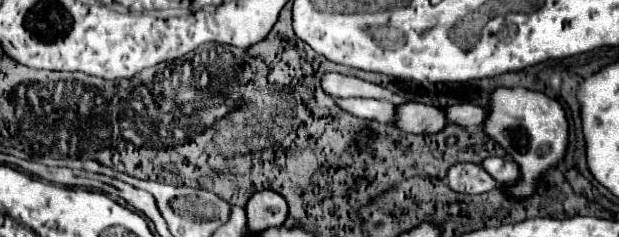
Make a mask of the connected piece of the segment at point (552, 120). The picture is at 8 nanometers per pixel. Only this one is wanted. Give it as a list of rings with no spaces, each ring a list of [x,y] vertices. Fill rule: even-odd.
[[[495,88],[489,94],[487,120],[483,122],[483,132],[493,138],[523,170],[521,182],[507,188],[507,194],[515,198],[531,196],[535,190],[535,180],[551,166],[559,164],[567,150],[567,118],[561,104],[543,92],[527,88]]]

